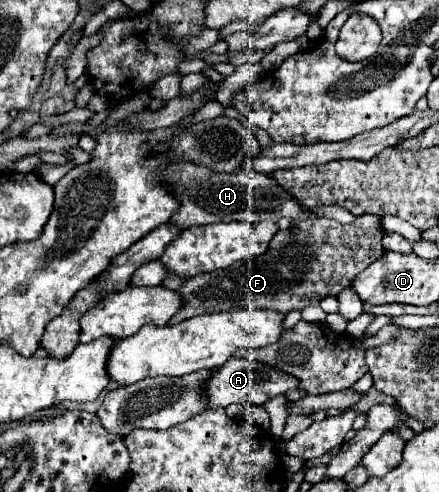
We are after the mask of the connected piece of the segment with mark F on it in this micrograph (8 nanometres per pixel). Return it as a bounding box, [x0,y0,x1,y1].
[168,215,386,325]

